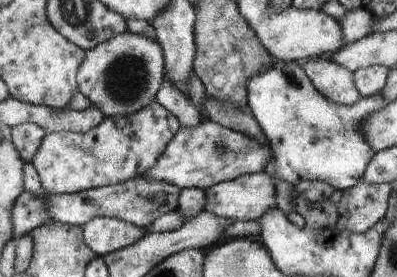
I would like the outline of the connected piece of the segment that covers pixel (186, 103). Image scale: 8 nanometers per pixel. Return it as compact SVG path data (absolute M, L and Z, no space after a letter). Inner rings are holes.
M166 76L166 81L164 81L164 87L158 91L156 100L160 105L164 105L164 107L168 108L168 111L171 111L178 117L182 127L198 127L200 123L204 122L200 108L196 107L196 104L192 103L191 97L184 95L168 79L168 76Z

